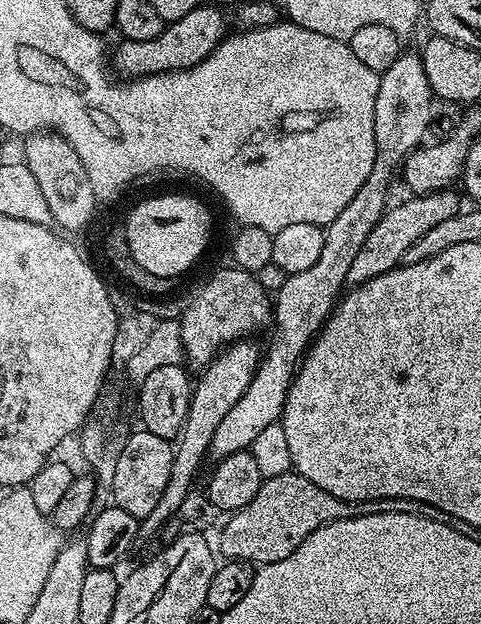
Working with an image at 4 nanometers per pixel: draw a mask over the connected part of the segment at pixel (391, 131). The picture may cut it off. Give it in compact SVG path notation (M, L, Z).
M416 51L400 53L397 60L380 75L374 104L373 168L353 199L325 228L323 248L317 262L306 270L288 275L285 283L274 293L274 332L269 346L267 350L265 348L258 371L245 395L241 396L232 411L221 420L220 427L213 432L208 450L212 461L219 461L233 452L250 449L257 435L282 417L288 390L304 354L335 308L358 249L387 209L393 174L398 173L407 155L426 139L424 136L433 116L433 104L435 97L426 79L422 55Z

